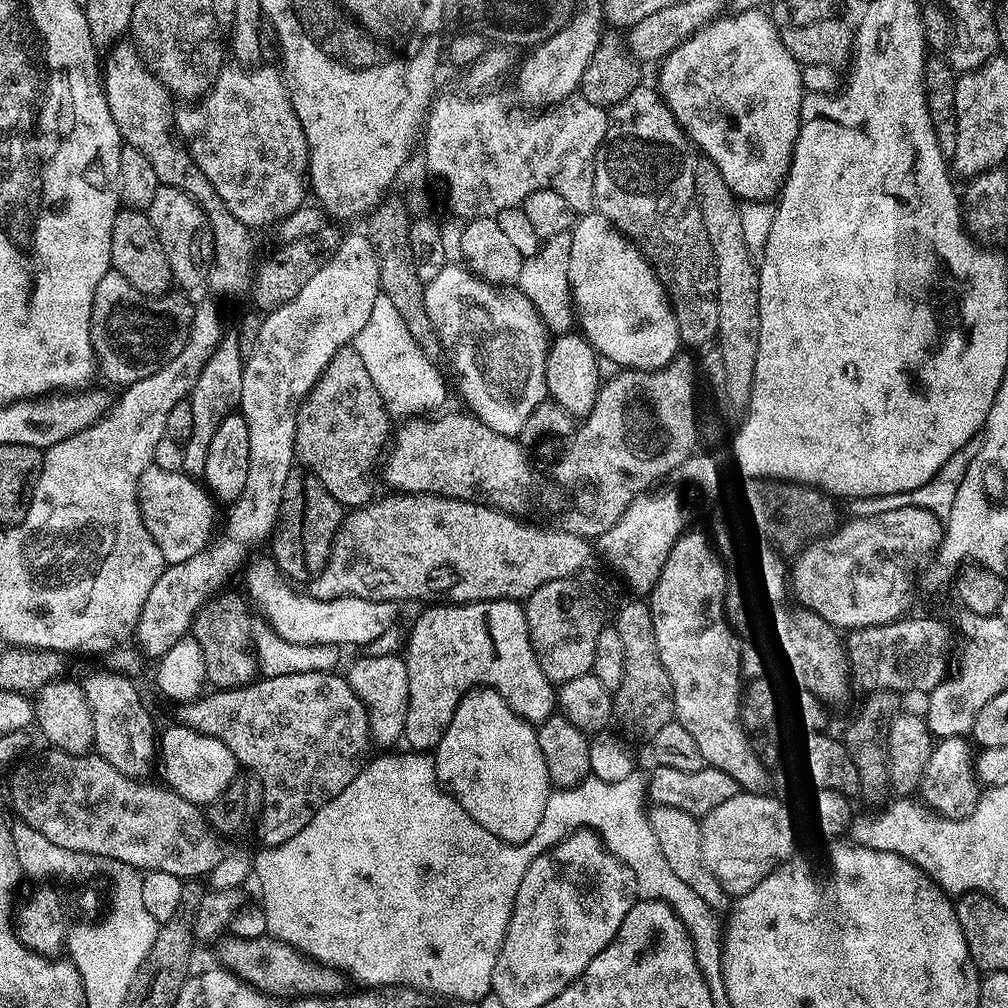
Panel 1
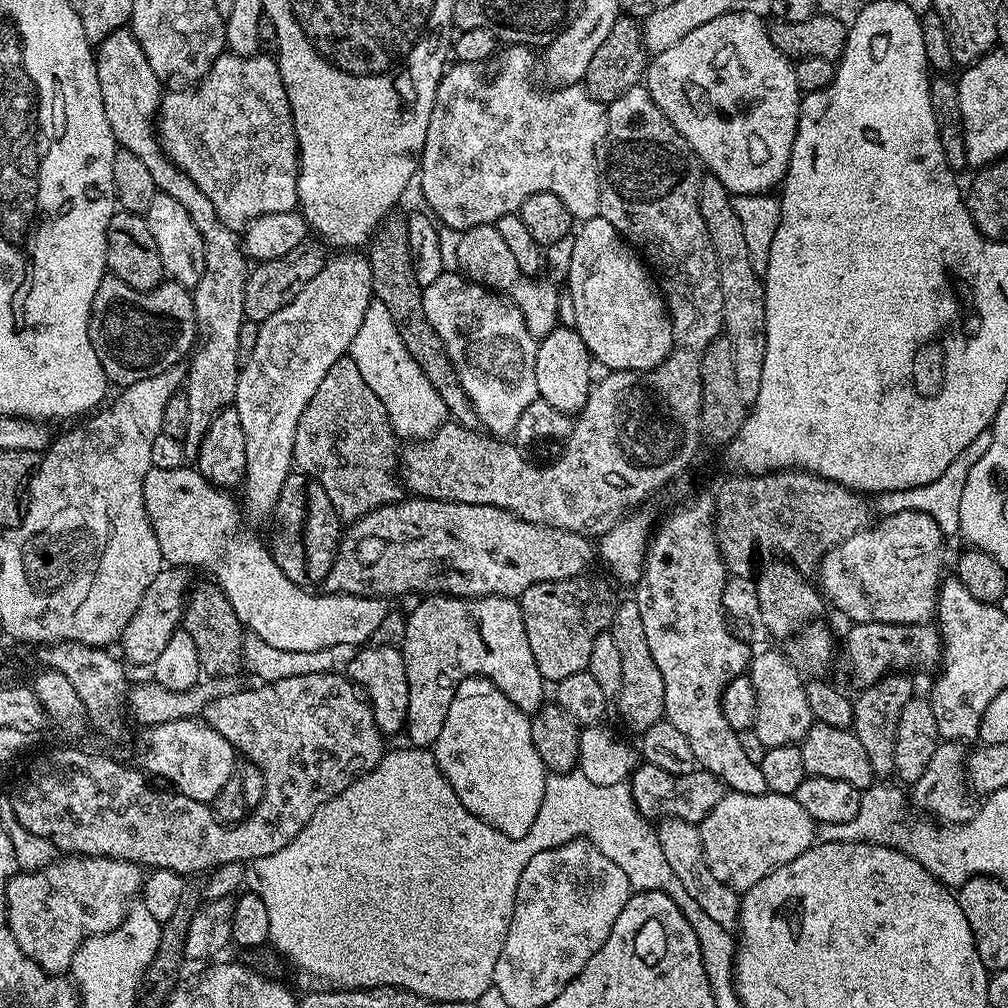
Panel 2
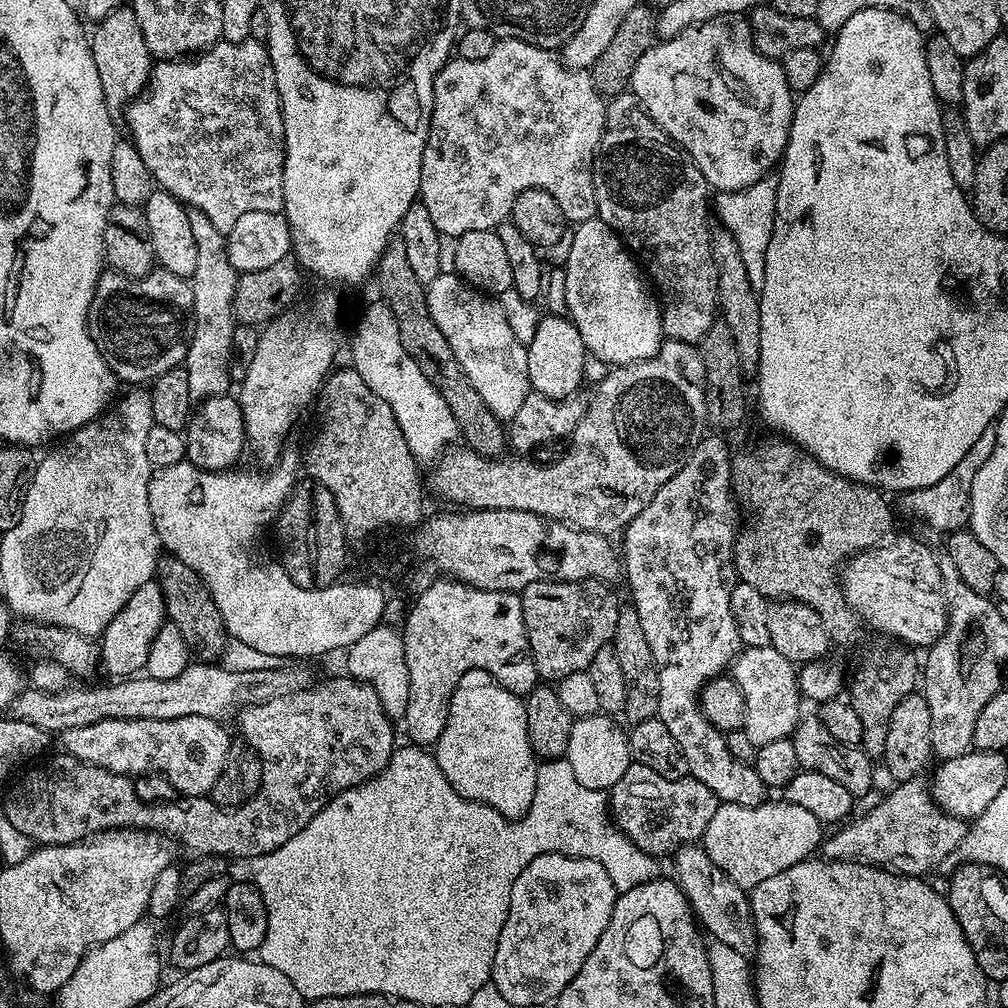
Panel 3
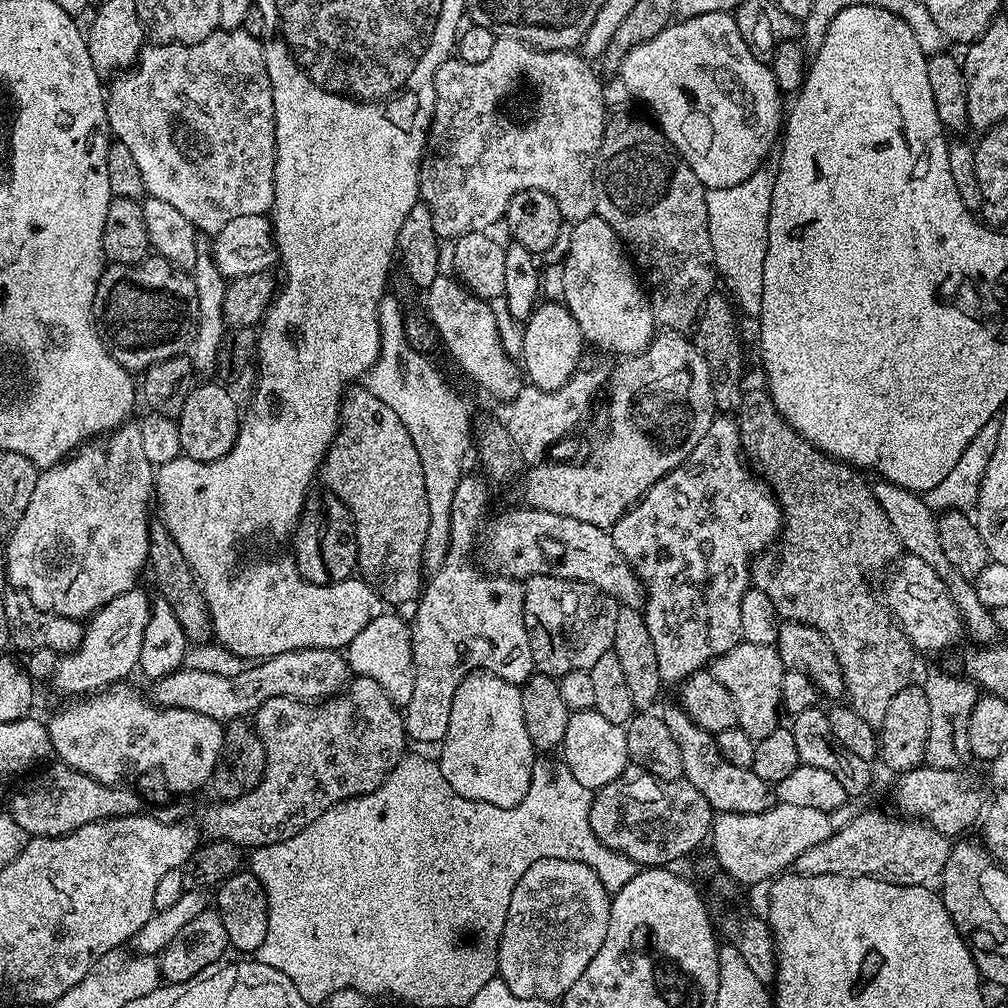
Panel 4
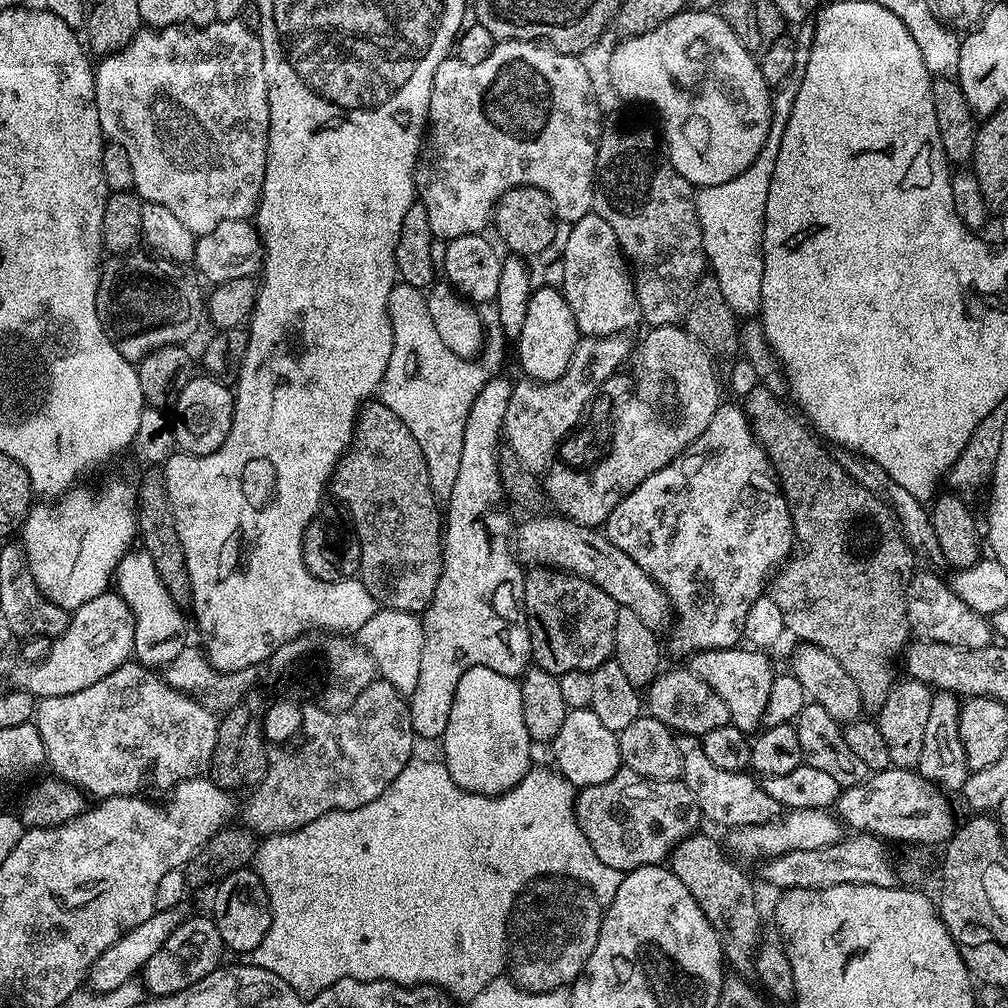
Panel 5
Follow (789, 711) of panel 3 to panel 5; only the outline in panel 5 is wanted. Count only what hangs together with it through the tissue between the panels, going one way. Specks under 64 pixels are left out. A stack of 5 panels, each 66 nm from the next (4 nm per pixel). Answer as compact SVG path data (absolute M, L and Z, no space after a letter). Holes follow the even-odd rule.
M737 646L697 652L690 660L691 672L698 674L698 678L702 678L702 682L706 682L722 702L726 702L734 727L749 734L763 725L766 702L770 699L774 669L764 656L767 655L763 651L751 646Z

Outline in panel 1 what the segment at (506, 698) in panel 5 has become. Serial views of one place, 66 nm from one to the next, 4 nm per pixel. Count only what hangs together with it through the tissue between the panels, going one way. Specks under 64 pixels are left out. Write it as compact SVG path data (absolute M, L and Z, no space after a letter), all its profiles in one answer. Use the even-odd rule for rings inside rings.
M474 688L460 699L459 706L444 728L442 738L436 743L434 759L436 779L452 793L466 814L478 822L478 826L486 826L490 834L508 844L524 844L526 838L538 830L538 822L542 822L550 791L546 760L542 758L542 750L538 750L536 728L514 714L494 689Z

